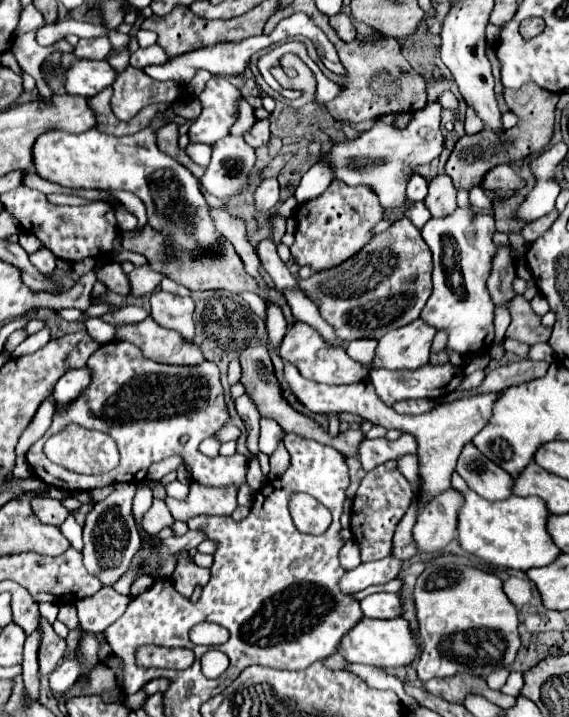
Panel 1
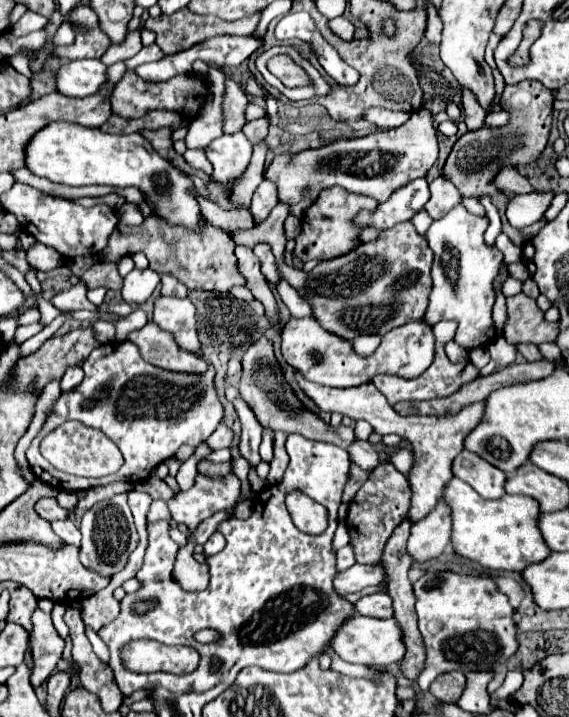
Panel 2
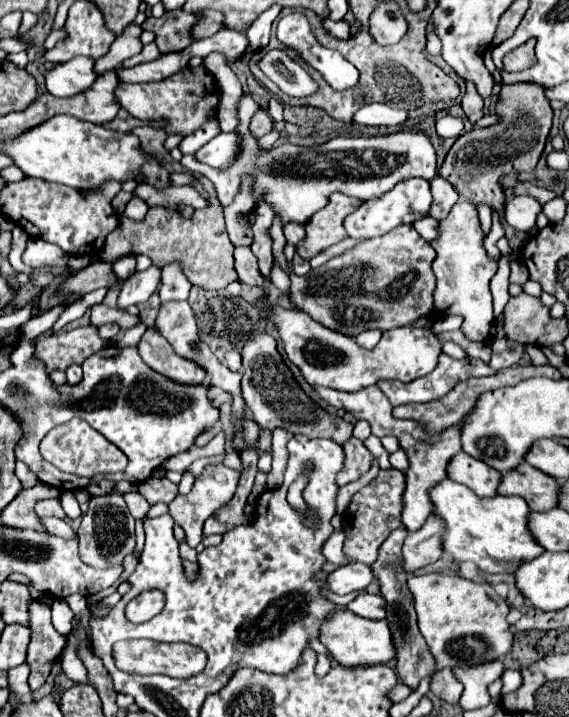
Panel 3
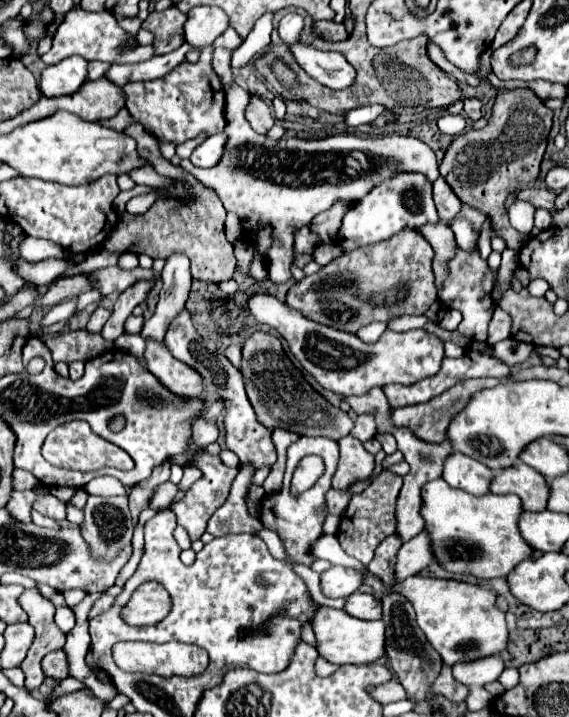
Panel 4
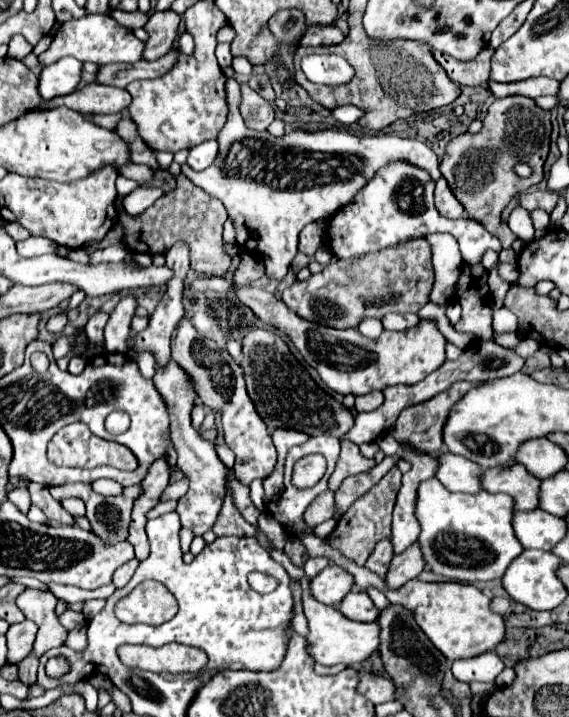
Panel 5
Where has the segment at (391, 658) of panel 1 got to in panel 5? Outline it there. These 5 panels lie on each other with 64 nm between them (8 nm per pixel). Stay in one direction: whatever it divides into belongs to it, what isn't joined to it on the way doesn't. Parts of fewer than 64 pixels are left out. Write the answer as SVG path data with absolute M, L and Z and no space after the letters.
M307 578L300 580L303 591L303 612L308 618L308 654L322 666L334 666L334 664L344 664L344 666L352 666L358 664L362 660L366 660L370 654L374 654L378 650L380 638L378 638L378 624L370 622L352 622L348 618L344 618L334 606L324 606L324 604L316 604L316 600L312 600L310 585Z

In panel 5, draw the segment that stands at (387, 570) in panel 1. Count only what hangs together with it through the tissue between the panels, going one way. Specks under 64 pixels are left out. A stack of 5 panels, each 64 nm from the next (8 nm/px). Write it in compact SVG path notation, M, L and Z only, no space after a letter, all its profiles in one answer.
M326 566L318 576L310 580L310 592L314 600L326 606L336 606L350 592L352 584L352 574L348 574L340 566Z

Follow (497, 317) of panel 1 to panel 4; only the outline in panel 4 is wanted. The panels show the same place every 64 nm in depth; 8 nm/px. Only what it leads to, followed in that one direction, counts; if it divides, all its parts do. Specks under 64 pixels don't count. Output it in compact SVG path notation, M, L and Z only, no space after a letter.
M506 248L506 250L502 252L502 266L500 266L500 288L496 288L496 290L492 292L492 296L494 296L494 300L496 300L496 302L500 300L500 296L504 294L504 290L510 286L510 274L516 270L516 266L518 266L518 252L516 252L516 250Z

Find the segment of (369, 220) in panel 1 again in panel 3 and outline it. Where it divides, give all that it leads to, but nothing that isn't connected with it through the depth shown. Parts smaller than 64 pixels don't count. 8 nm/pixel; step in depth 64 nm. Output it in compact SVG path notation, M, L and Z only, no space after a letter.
M340 194L332 196L328 206L316 212L312 220L306 224L306 240L298 244L296 252L302 258L310 260L318 252L326 250L328 246L344 240L346 238L346 232L342 226L344 216L354 212L354 208L358 208L360 204L362 204L360 200L352 200L350 196L340 196Z

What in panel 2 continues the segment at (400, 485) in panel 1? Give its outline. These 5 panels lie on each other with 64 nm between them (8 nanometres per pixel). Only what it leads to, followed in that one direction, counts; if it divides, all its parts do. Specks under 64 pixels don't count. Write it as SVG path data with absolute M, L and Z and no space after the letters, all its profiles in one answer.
M390 462L374 468L370 478L358 490L350 506L356 506L356 512L350 508L348 512L348 532L350 532L350 546L354 548L356 560L364 564L376 564L382 556L382 548L394 528L404 520L411 504L411 488L408 479L400 473Z

